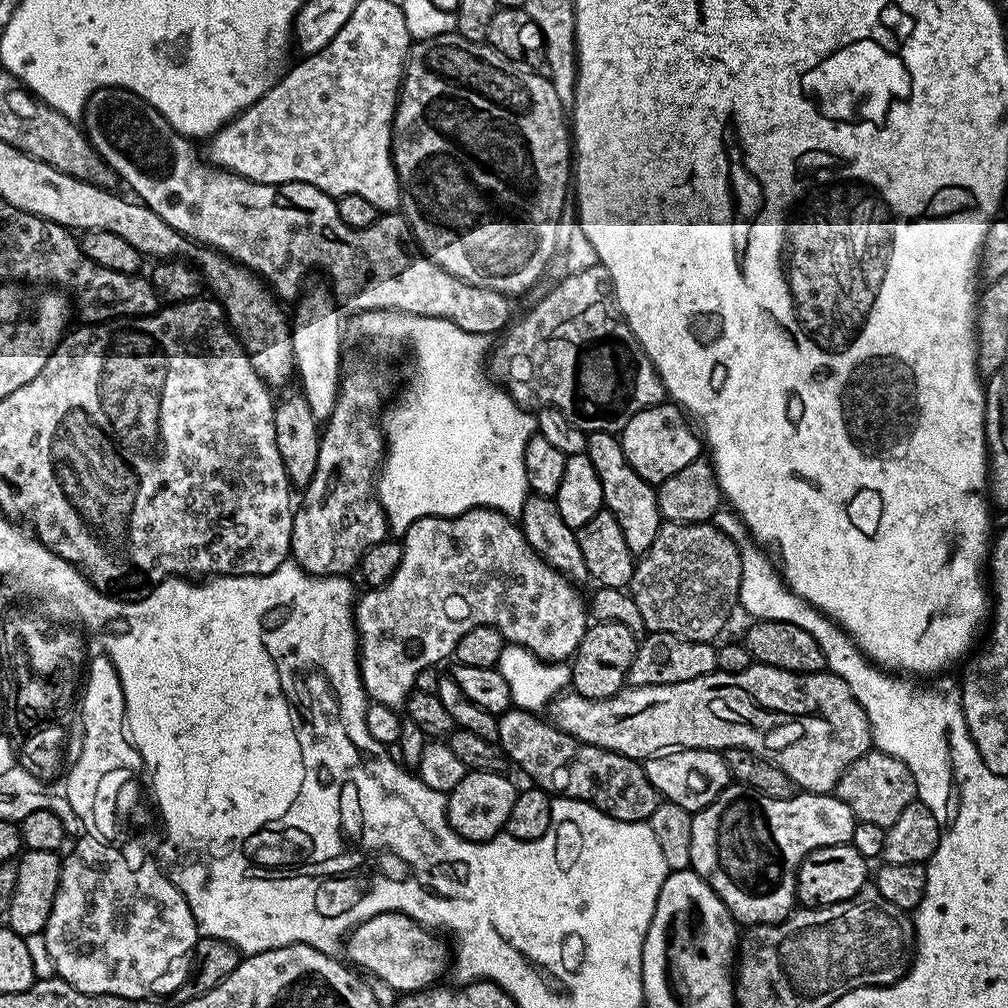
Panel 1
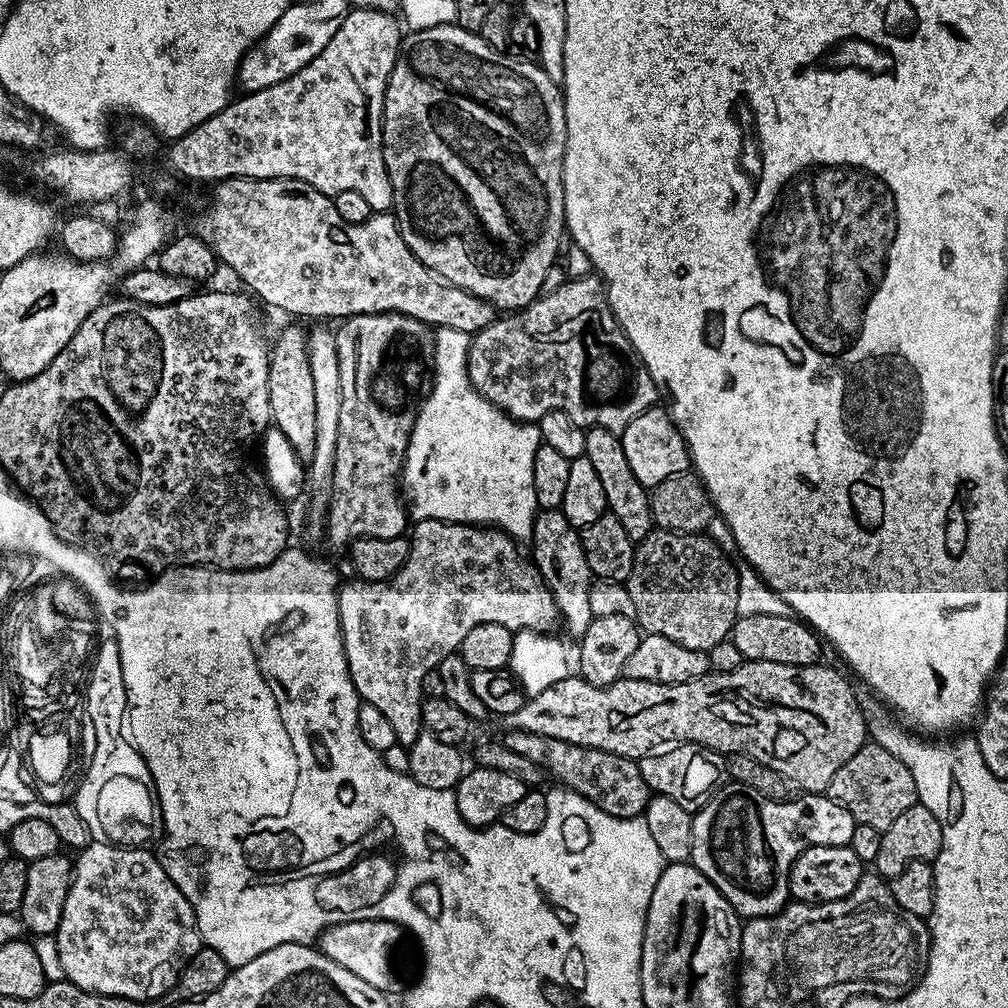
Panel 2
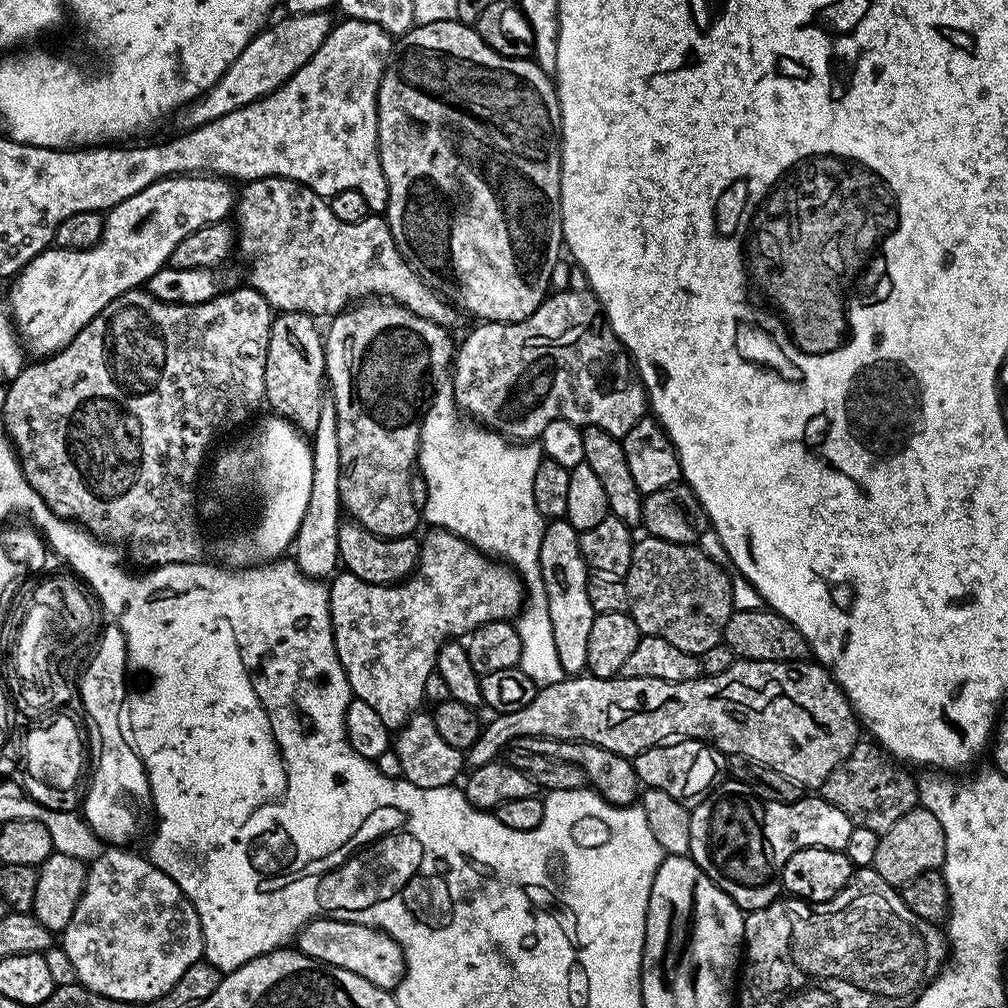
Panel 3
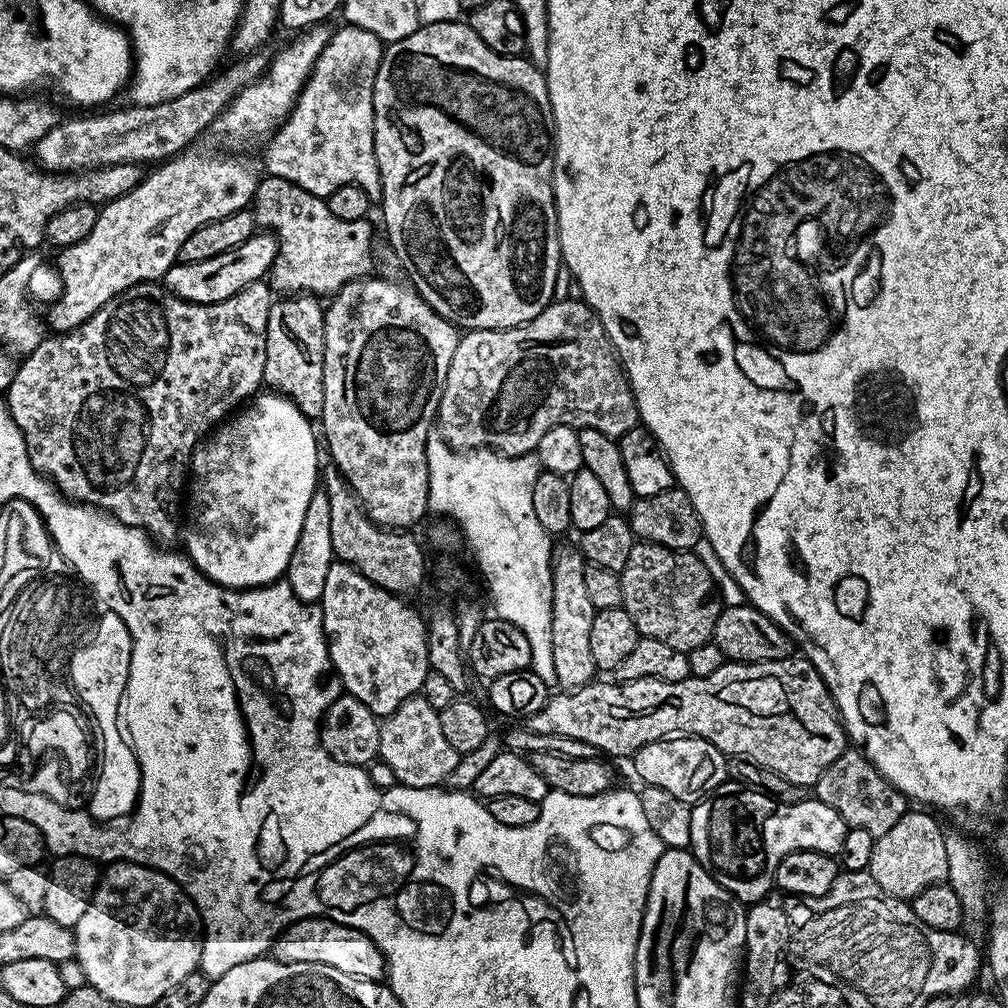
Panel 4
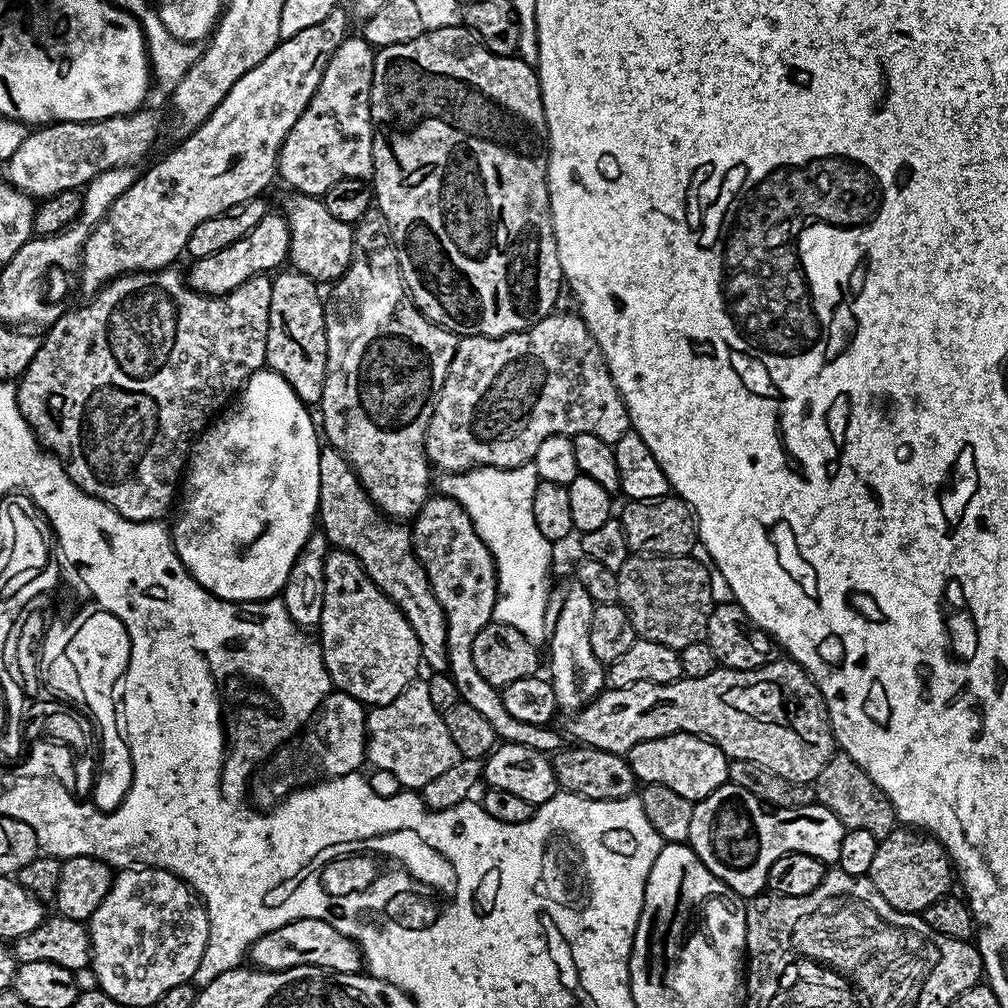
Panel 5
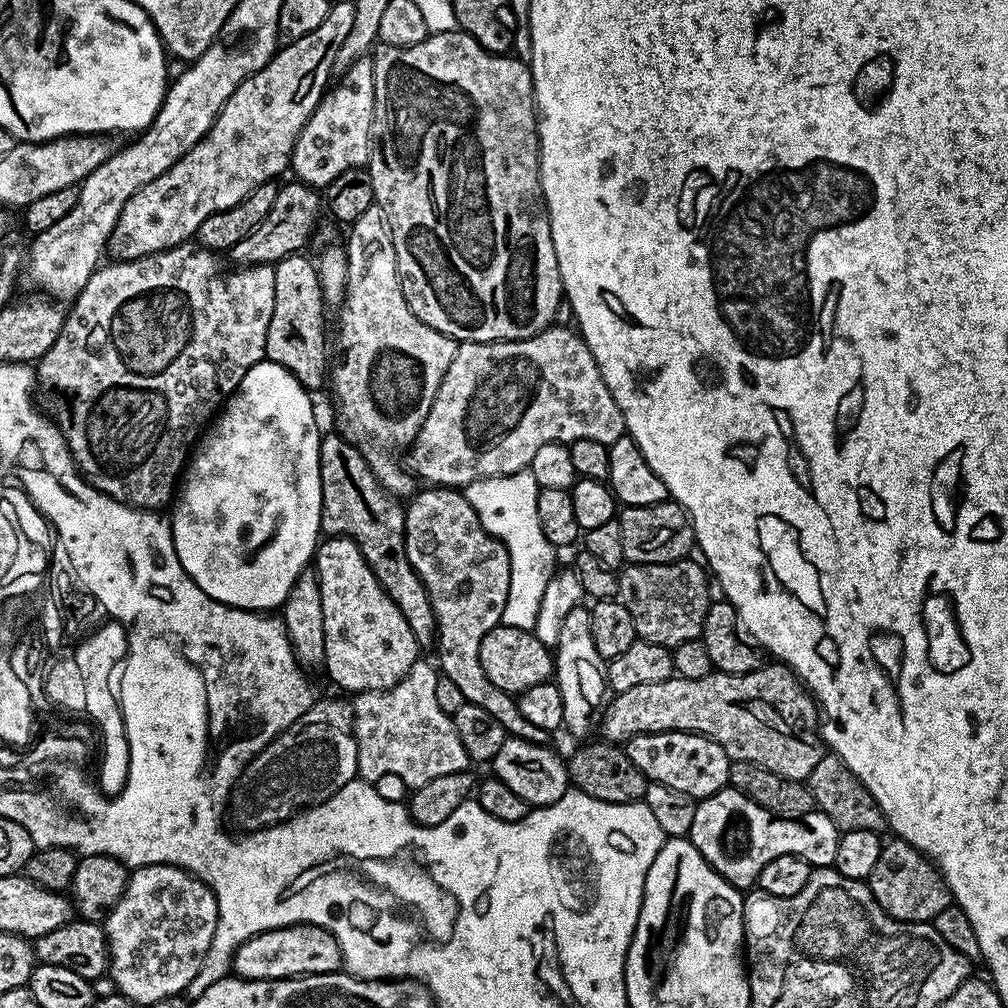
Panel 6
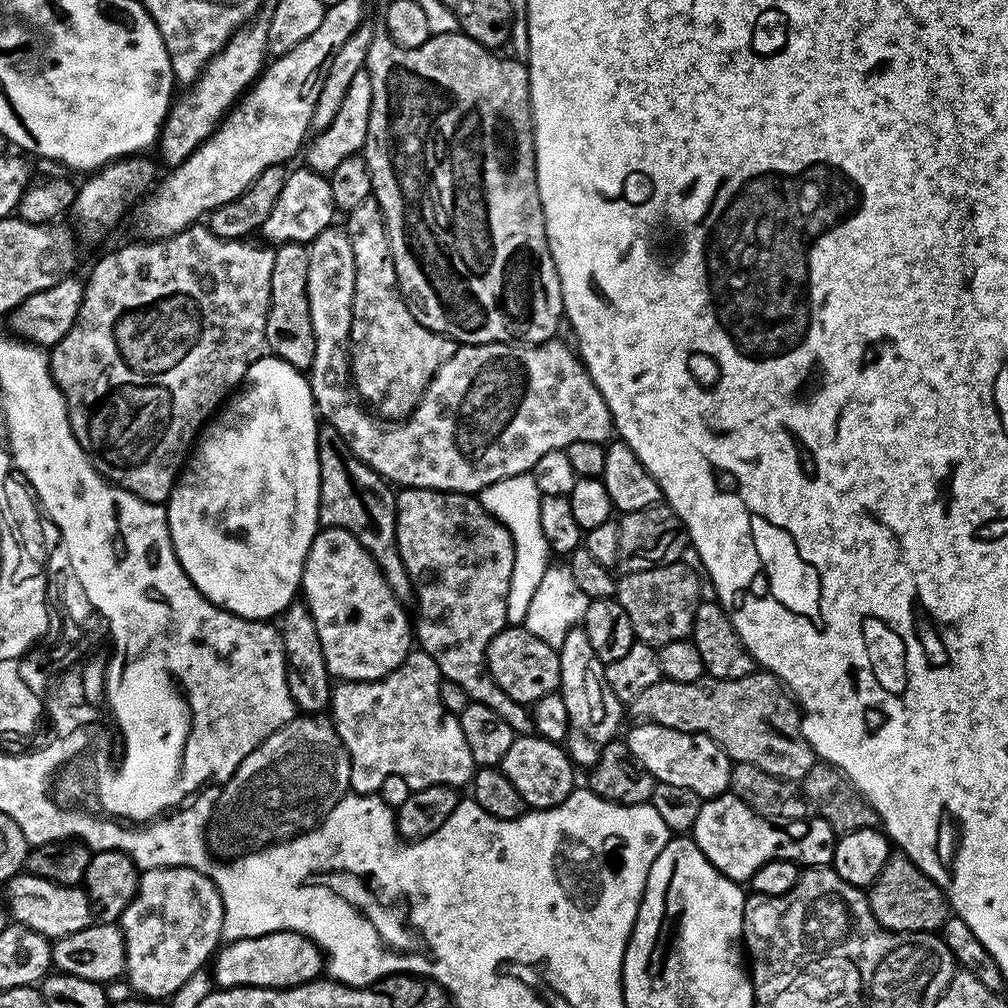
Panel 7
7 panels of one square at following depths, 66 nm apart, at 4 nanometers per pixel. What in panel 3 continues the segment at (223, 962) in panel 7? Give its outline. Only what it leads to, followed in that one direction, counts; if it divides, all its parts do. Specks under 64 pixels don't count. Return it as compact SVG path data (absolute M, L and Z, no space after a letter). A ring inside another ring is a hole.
M327 918L310 920L296 933L294 948L295 951L321 960L324 964L350 970L366 978L366 982L374 982L374 986L379 988L395 990L404 977L404 952L398 942L370 926Z

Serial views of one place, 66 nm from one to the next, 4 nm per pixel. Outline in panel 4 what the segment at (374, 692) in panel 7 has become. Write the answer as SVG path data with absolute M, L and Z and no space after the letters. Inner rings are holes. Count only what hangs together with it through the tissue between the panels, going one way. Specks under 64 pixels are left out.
M419 694L410 697L394 714L380 720L380 754L394 770L397 785L405 788L435 788L447 781L450 770L458 766L461 753L446 742L442 735L442 722L438 709L430 706L426 698Z

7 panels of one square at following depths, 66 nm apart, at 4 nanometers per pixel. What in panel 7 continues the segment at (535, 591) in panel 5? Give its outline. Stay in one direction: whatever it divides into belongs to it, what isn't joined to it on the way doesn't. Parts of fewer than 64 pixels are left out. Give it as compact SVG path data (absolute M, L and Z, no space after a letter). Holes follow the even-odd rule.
M523 472L510 478L502 478L490 486L486 486L478 494L480 505L506 530L510 530L514 542L514 570L510 578L510 594L506 598L506 614L508 624L523 625L526 610L530 610L530 602L534 602L534 590L538 590L538 582L542 582L542 574L546 574L550 563L550 553L546 534L542 534L542 522L538 522L541 494L531 474Z

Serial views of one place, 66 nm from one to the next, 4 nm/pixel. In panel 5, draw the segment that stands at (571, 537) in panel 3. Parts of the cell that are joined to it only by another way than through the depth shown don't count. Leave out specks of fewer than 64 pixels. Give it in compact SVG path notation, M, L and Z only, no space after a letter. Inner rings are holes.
M569 584L564 594L562 610L558 614L558 622L554 622L550 630L550 639L546 644L546 660L547 663L548 660L552 663L550 679L554 686L557 709L564 711L565 708L568 714L575 714L605 691L606 668L598 658L594 658L594 650L590 646L590 626L596 605L580 584Z

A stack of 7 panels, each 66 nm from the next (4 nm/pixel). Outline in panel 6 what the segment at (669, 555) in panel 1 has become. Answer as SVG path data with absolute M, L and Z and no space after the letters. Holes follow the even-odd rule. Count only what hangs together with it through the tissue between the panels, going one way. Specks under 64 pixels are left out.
M691 558L683 560L675 560L674 562L666 562L665 564L628 564L627 566L619 569L618 575L620 581L618 582L618 599L622 606L626 606L626 611L630 613L630 619L634 622L634 630L637 637L646 642L654 642L658 646L666 646L667 648L677 648L682 642L690 642L691 640L700 639L702 634L702 626L706 622L706 610L710 603L710 595L708 596L708 580L710 584L710 576L706 571L705 565L695 564Z

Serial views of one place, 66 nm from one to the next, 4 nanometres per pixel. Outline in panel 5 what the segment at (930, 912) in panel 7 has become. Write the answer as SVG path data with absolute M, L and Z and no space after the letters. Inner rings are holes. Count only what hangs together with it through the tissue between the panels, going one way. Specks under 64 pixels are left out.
M897 826L889 836L883 837L874 850L874 862L870 862L868 880L874 882L874 890L894 906L894 910L923 914L930 906L943 896L949 895L954 888L954 869L948 858L948 851L937 840L931 839L927 832L907 826Z

